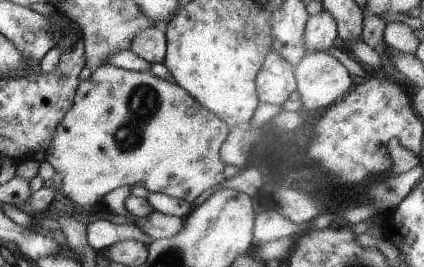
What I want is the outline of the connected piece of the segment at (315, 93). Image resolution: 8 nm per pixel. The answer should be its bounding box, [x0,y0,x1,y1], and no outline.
[293,51,356,111]

